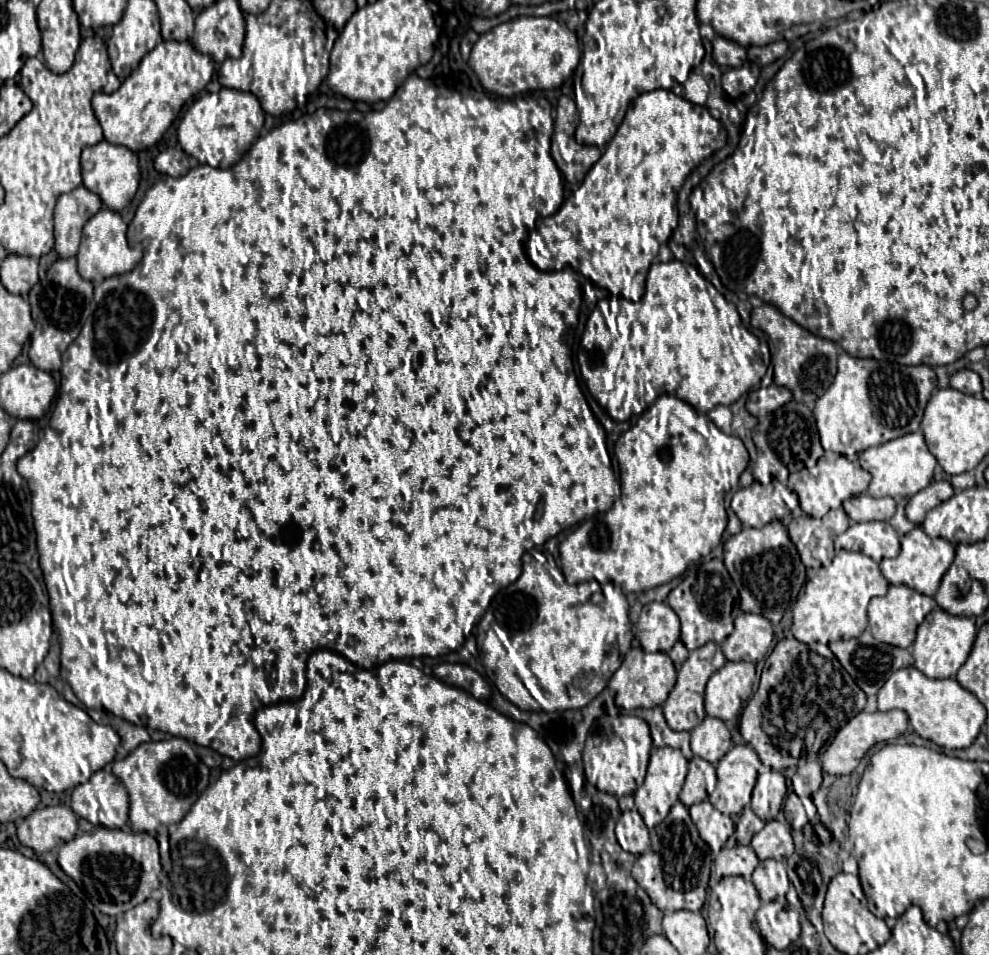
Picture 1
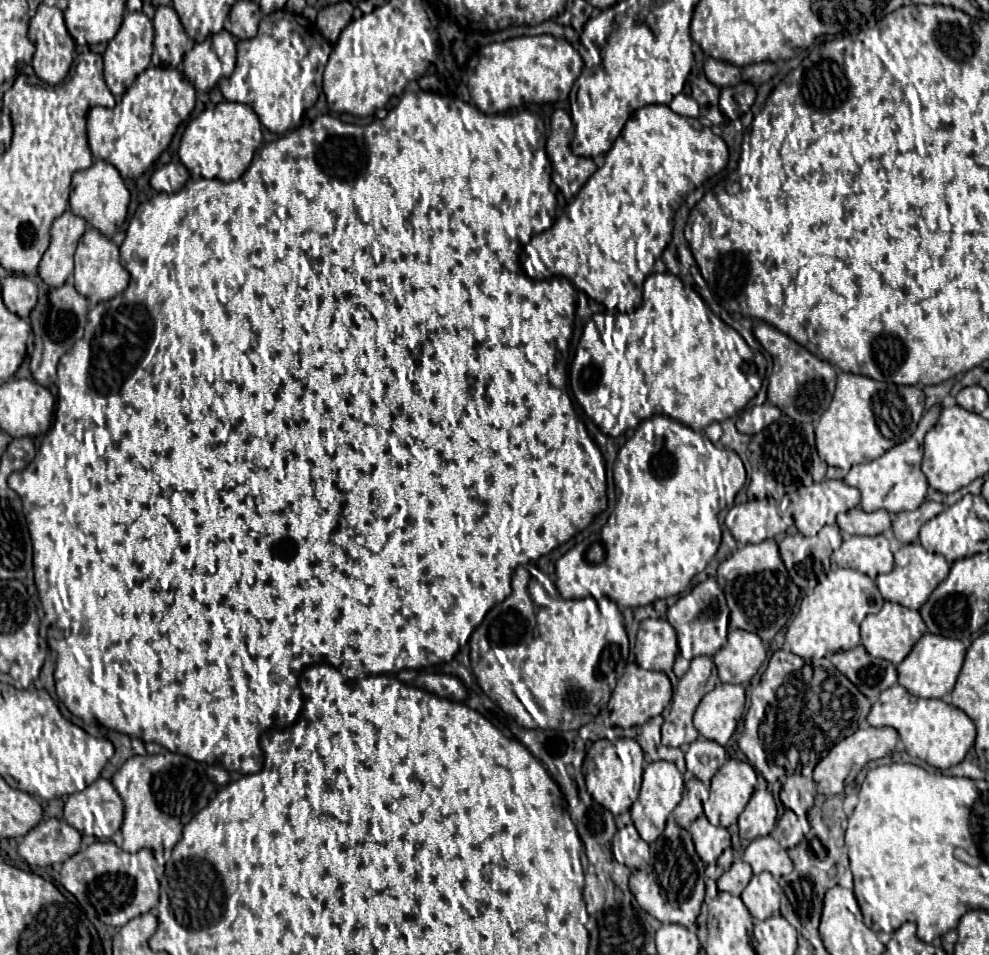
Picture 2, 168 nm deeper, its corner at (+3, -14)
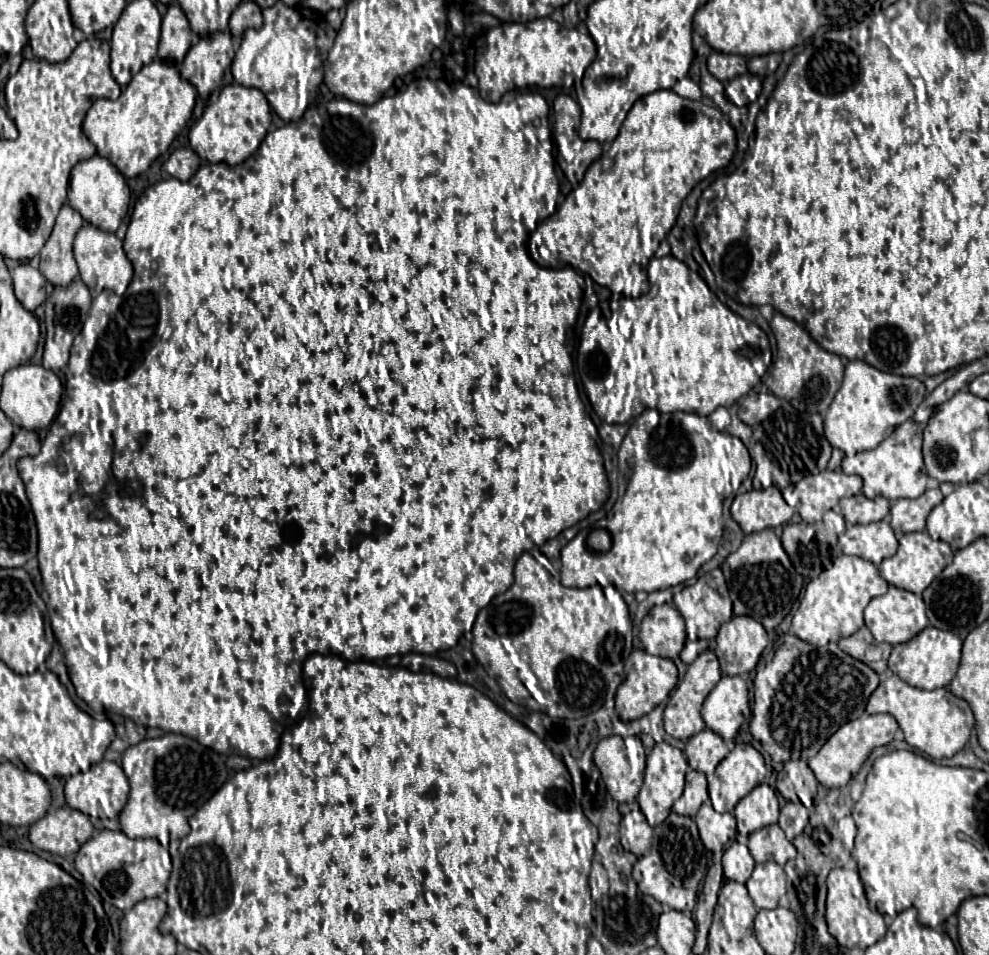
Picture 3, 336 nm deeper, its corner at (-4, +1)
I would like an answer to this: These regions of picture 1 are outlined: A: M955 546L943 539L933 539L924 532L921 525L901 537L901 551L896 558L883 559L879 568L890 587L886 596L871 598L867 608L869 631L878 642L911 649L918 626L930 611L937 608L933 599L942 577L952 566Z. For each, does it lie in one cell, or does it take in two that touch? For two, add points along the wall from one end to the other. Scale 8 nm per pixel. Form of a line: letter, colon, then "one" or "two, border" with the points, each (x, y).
A: two, border (891, 585), (908, 585), (932, 597)

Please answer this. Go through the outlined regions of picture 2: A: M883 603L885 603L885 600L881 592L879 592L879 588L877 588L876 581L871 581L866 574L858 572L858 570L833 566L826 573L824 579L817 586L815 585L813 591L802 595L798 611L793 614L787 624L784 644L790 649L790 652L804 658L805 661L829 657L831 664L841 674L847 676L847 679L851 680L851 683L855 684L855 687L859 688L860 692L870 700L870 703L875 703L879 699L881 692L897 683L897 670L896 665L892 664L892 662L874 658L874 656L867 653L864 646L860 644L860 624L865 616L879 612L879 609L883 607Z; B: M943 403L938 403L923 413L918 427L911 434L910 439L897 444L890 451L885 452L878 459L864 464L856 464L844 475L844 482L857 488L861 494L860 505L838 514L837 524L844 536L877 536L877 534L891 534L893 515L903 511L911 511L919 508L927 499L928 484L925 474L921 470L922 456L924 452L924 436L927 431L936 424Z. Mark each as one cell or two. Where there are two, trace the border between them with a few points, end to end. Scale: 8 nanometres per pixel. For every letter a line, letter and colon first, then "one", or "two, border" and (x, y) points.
A: two, border (859, 644), (849, 649), (835, 651), (828, 656)
B: two, border (859, 506), (865, 511), (881, 508), (893, 514)

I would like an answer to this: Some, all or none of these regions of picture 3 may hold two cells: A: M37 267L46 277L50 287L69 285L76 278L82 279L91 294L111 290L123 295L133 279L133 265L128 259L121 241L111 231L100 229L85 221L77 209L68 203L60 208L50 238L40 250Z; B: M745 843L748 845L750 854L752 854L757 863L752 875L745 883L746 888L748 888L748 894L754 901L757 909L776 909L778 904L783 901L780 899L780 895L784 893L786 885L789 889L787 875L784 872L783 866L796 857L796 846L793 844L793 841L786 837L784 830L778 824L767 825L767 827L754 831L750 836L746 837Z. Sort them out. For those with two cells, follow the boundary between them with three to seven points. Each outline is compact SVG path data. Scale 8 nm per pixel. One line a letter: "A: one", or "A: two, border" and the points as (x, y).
A: two, border (85, 221), (77, 231), (72, 242), (72, 254), (78, 268), (79, 277)
B: two, border (757, 864), (766, 860), (773, 860), (782, 866)

